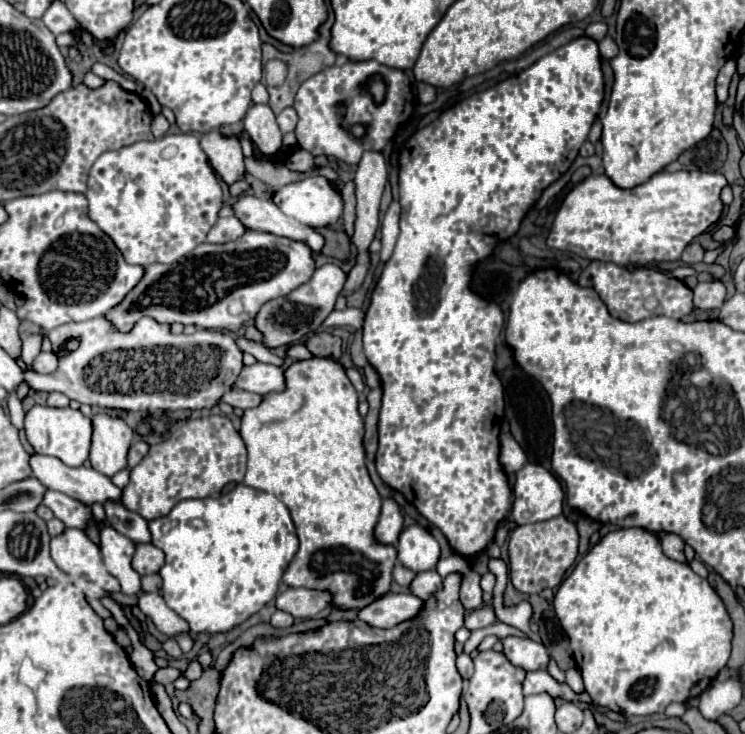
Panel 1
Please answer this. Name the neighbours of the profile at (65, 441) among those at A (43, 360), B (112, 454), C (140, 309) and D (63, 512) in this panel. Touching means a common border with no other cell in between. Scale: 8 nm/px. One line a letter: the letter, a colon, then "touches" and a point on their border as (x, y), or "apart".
A: apart
B: touches (90, 440)
C: apart
D: apart

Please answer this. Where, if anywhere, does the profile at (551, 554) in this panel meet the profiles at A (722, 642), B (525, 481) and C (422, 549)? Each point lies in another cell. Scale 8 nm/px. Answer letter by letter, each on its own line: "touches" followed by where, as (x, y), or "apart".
A: touches (567, 574)
B: touches (539, 521)
C: apart

